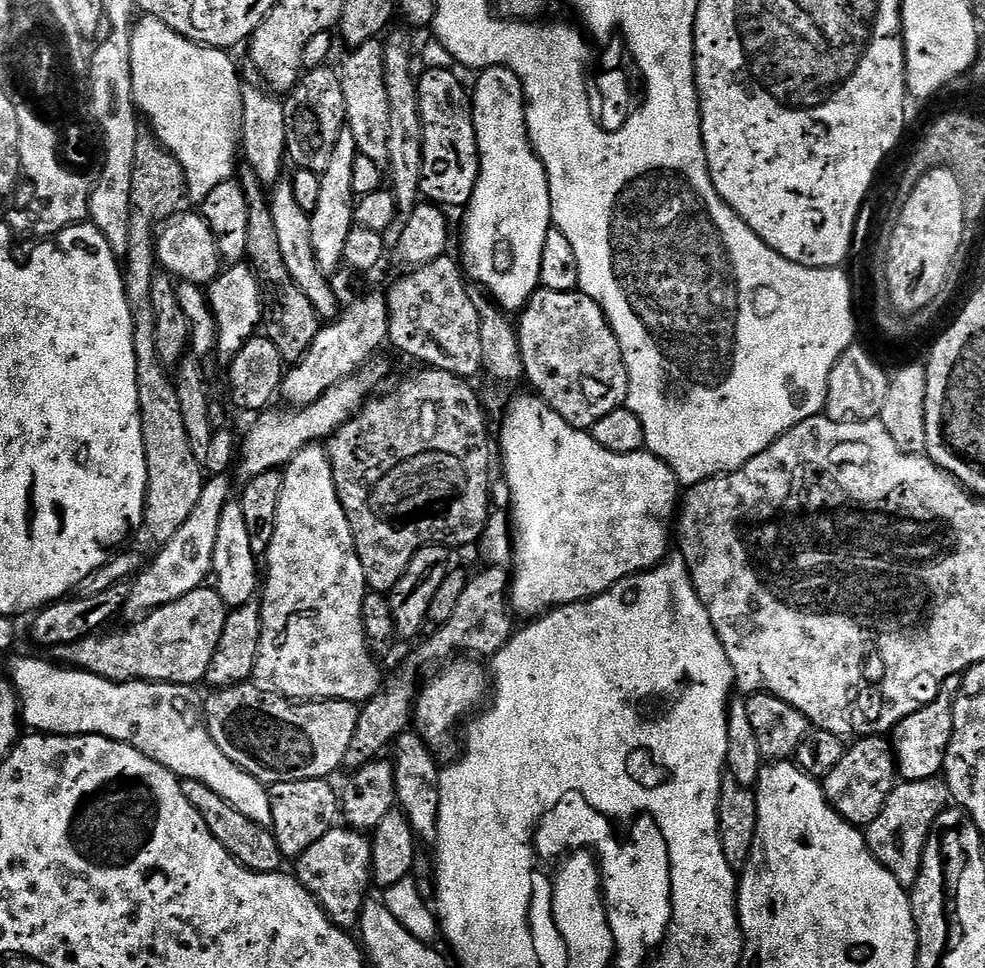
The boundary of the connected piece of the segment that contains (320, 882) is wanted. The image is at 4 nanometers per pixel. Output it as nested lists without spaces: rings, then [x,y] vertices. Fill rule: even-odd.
[[[333,826],[310,850],[295,857],[294,875],[300,885],[316,899],[328,913],[332,923],[345,930],[359,925],[360,911],[369,899],[368,887],[373,887],[372,841],[365,833],[347,826]]]

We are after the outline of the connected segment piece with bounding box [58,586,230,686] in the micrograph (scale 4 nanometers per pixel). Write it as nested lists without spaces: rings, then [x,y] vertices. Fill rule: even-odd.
[[[205,586],[203,588],[195,588],[190,594],[186,594],[182,598],[178,598],[174,602],[170,602],[161,608],[155,608],[150,613],[147,613],[143,618],[132,622],[125,632],[112,632],[109,636],[105,634],[93,634],[87,636],[85,640],[79,640],[73,644],[65,644],[63,648],[59,649],[58,656],[61,656],[65,665],[78,668],[82,672],[93,672],[96,676],[101,676],[107,680],[155,680],[157,684],[182,684],[185,686],[196,686],[199,680],[203,681],[210,670],[210,662],[214,658],[214,650],[218,650],[218,638],[222,638],[222,630],[226,626],[226,618],[228,617],[230,609],[224,604],[222,598],[216,592],[215,587]]]

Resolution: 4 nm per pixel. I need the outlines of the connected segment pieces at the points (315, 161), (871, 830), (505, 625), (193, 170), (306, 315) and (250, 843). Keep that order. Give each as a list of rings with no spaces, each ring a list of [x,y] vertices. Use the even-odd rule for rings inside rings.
[[[331,67],[305,71],[284,100],[286,114],[287,159],[297,169],[323,174],[330,166],[330,154],[334,154],[334,142],[346,131],[346,98],[342,94],[339,71]]]
[[[943,779],[900,782],[890,794],[886,806],[882,806],[882,814],[878,814],[874,822],[866,825],[868,849],[874,854],[876,861],[904,889],[915,889],[916,879],[919,878],[920,868],[924,864],[924,851],[928,846],[928,839],[932,837],[936,819],[944,813],[949,804],[948,785]]]
[[[491,566],[483,569],[469,579],[466,590],[458,602],[458,610],[450,617],[446,626],[435,629],[426,642],[422,643],[405,662],[400,674],[384,689],[367,701],[360,711],[358,726],[350,740],[350,749],[346,752],[343,765],[355,770],[377,759],[387,745],[411,727],[414,716],[414,699],[419,685],[420,668],[430,668],[434,664],[448,662],[457,654],[467,654],[472,658],[495,657],[507,646],[514,635],[512,616],[514,608],[510,603],[510,576],[503,568]],[[456,652],[456,653],[455,653]],[[440,660],[440,661],[439,661]],[[418,682],[418,683],[417,683]]]
[[[141,15],[135,21],[131,33],[130,66],[137,109],[147,123],[148,120],[152,123],[151,131],[156,139],[182,166],[188,183],[189,201],[202,202],[206,194],[214,190],[214,186],[222,186],[222,182],[233,179],[238,168],[236,152],[238,156],[238,133],[244,93],[240,76],[236,73],[236,64],[228,57],[231,55],[225,49],[195,44],[193,40],[170,30],[166,22],[153,16]]]
[[[251,166],[241,167],[238,179],[246,194],[246,206],[250,210],[246,260],[251,264],[252,271],[260,277],[260,291],[264,305],[262,332],[270,342],[274,342],[278,354],[282,354],[285,365],[293,366],[310,350],[311,343],[321,330],[322,321],[314,306],[310,306],[310,298],[306,298],[306,294],[298,290],[294,278],[290,278],[290,270],[286,270],[286,262],[282,262],[282,246],[278,246],[278,230],[274,230],[272,206],[265,184]]]
[[[180,780],[180,785],[182,794],[186,794],[190,806],[194,806],[194,810],[198,810],[198,814],[202,814],[202,822],[206,822],[210,834],[214,834],[214,838],[218,838],[218,842],[222,842],[222,846],[237,862],[252,872],[281,871],[280,847],[271,827],[246,818],[246,814],[238,814],[238,810],[234,810],[234,806],[230,806],[230,802],[218,798],[218,794],[214,794],[214,790],[210,790],[210,786],[206,786],[202,782]]]

